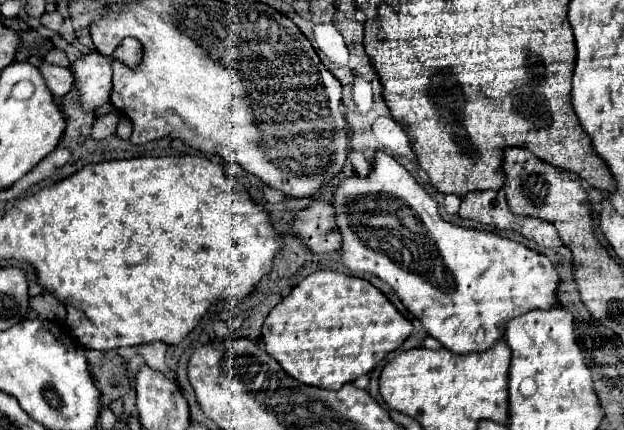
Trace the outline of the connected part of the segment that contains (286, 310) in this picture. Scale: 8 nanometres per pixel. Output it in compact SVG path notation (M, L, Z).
M318 270L294 286L292 292L268 312L262 326L262 342L266 352L302 384L338 390L342 384L368 374L388 352L398 348L410 336L410 332L412 324L368 280L334 270Z

